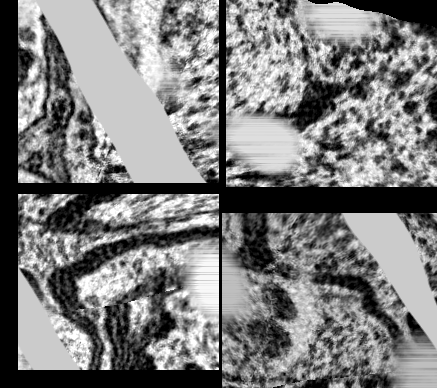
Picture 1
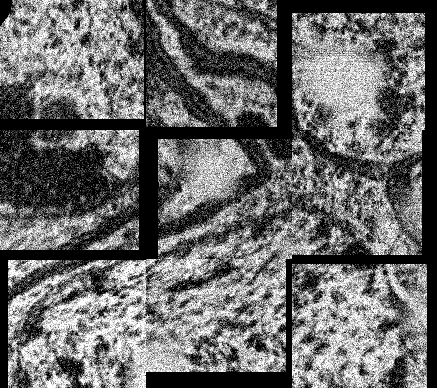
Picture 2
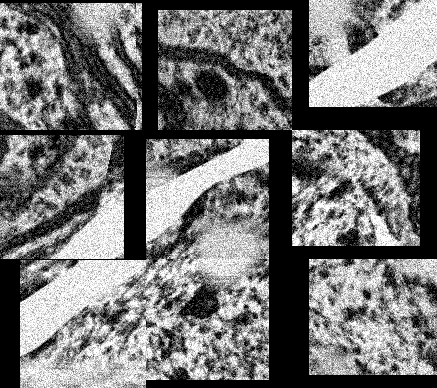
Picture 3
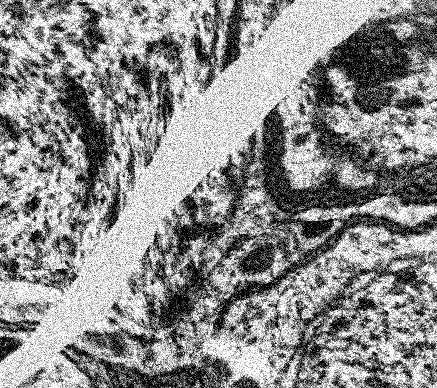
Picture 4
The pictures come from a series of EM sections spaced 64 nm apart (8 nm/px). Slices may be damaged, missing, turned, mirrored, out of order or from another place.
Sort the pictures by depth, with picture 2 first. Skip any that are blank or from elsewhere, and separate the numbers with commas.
2, 1, 3, 4

